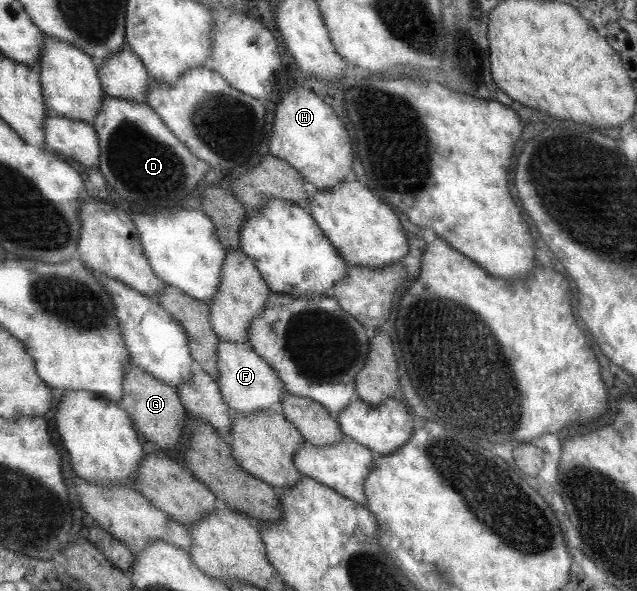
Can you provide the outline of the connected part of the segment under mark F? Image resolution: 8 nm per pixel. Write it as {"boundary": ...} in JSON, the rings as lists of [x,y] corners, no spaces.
{"boundary":[[[220,341],[219,365],[222,393],[226,403],[237,412],[243,415],[255,413],[255,411],[267,411],[267,409],[279,409],[279,406],[285,400],[287,390],[278,373],[266,361],[266,358],[260,357],[254,347],[249,344],[240,344],[234,342]]]}

